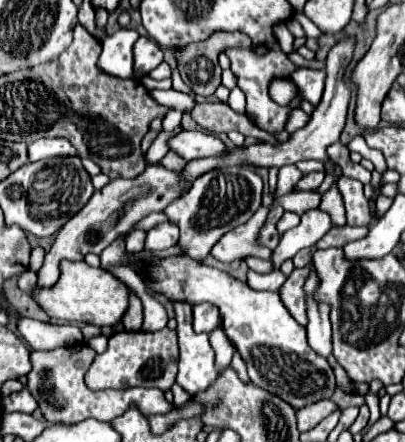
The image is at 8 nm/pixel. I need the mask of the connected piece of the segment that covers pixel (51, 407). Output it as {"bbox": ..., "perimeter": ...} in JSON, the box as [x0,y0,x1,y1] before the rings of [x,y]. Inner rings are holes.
{"bbox":[28,345,176,425],"perimeter":[[[88,345],[60,347],[52,351],[34,351],[30,355],[32,373],[28,373],[28,391],[40,405],[44,419],[62,421],[66,425],[80,423],[88,417],[98,421],[112,421],[120,417],[130,403],[136,403],[144,415],[166,415],[176,409],[174,403],[168,403],[160,389],[126,389],[126,391],[90,391],[84,383],[84,375],[94,361],[96,353]]]}

